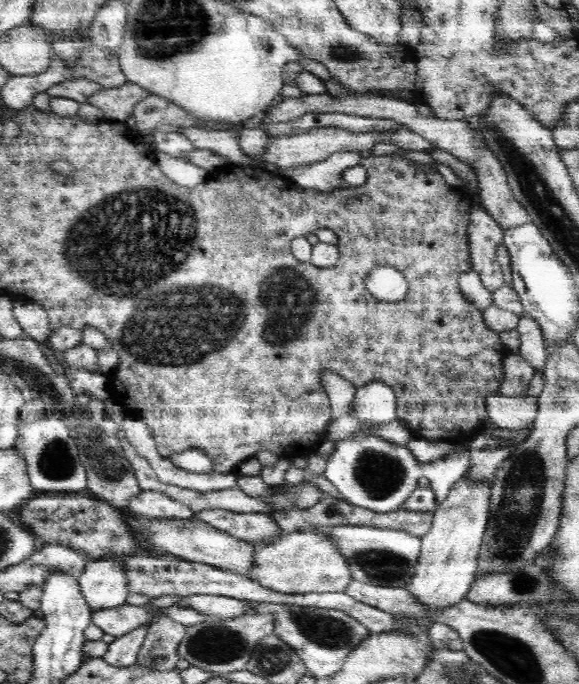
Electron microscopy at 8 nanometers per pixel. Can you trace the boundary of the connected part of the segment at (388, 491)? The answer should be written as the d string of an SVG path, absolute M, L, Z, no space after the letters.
M354 434L334 444L334 450L327 458L324 476L336 486L348 502L374 512L392 513L402 509L422 476L430 481L437 502L442 502L451 486L468 472L472 449L470 447L456 449L446 458L422 463L412 454L407 444L391 444L374 434L358 434L358 436Z

